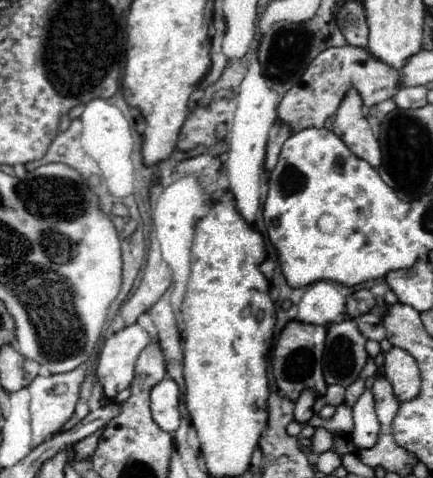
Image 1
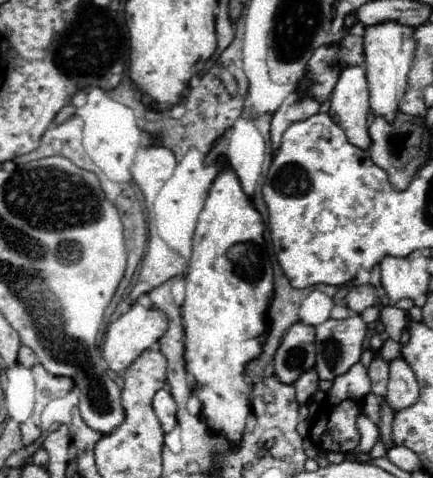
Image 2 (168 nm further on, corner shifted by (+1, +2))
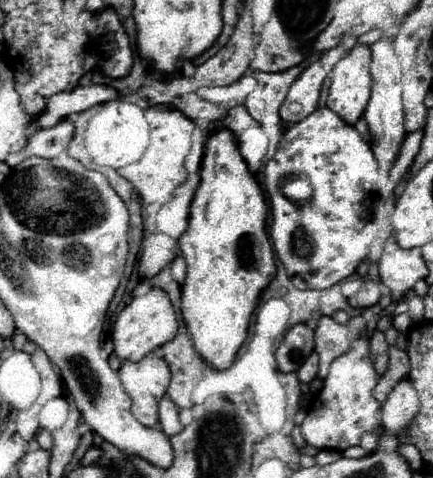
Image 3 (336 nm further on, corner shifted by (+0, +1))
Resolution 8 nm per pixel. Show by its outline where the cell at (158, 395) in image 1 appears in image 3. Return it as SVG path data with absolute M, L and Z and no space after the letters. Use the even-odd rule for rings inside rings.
M164 396L158 402L158 420L160 420L160 428L166 436L174 436L182 430L182 424L178 420L178 408L168 396Z

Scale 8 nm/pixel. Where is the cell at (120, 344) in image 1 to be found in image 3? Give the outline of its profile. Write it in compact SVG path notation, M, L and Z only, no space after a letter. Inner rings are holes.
M152 288L146 296L134 298L116 318L114 330L112 330L112 342L114 342L114 354L120 360L130 360L138 362L142 360L148 352L152 352L156 346L162 346L170 342L178 332L178 322L176 314L166 292Z

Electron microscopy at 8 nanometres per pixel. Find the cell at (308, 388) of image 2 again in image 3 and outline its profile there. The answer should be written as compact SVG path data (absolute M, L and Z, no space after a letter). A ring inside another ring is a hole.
M312 354L312 356L302 364L302 368L300 368L296 374L298 374L298 380L300 380L300 382L304 382L304 384L312 382L312 380L316 378L316 374L318 374L318 356Z

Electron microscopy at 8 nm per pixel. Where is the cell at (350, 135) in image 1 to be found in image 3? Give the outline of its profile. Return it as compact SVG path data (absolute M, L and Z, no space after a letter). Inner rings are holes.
M354 46L332 70L328 108L354 126L370 100L370 50Z

